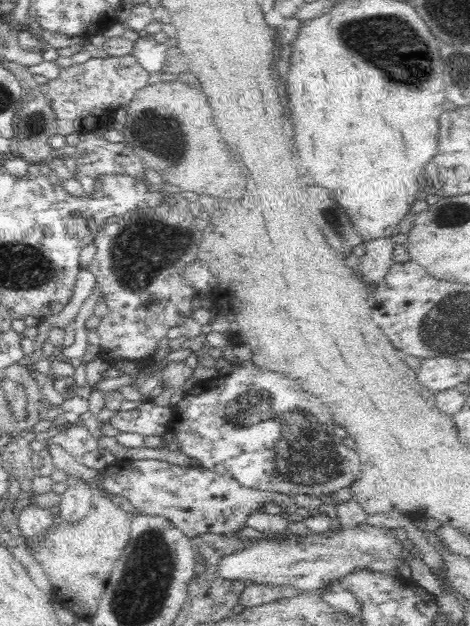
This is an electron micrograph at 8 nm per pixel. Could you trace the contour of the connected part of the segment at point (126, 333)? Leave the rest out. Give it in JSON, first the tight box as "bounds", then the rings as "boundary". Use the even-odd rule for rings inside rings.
{"bounds":[89,217,198,363],"boundary":[[[139,217],[139,223],[105,221],[95,234],[93,242],[96,253],[89,269],[108,305],[108,312],[100,319],[97,327],[100,336],[98,357],[109,363],[145,359],[145,356],[152,354],[158,339],[166,331],[179,326],[194,311],[193,298],[197,293],[188,284],[184,271],[189,263],[197,260],[198,247],[191,239],[189,231],[165,225],[159,217]]]}

